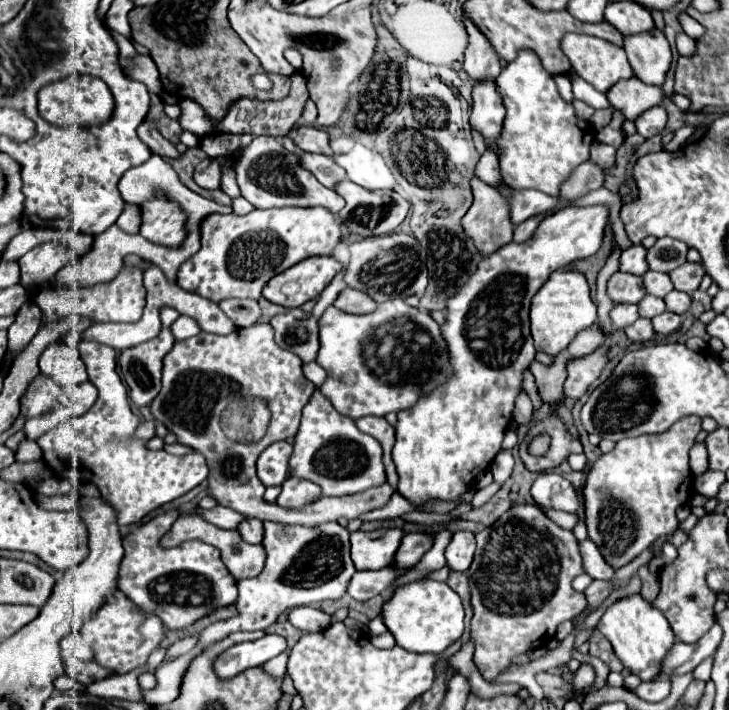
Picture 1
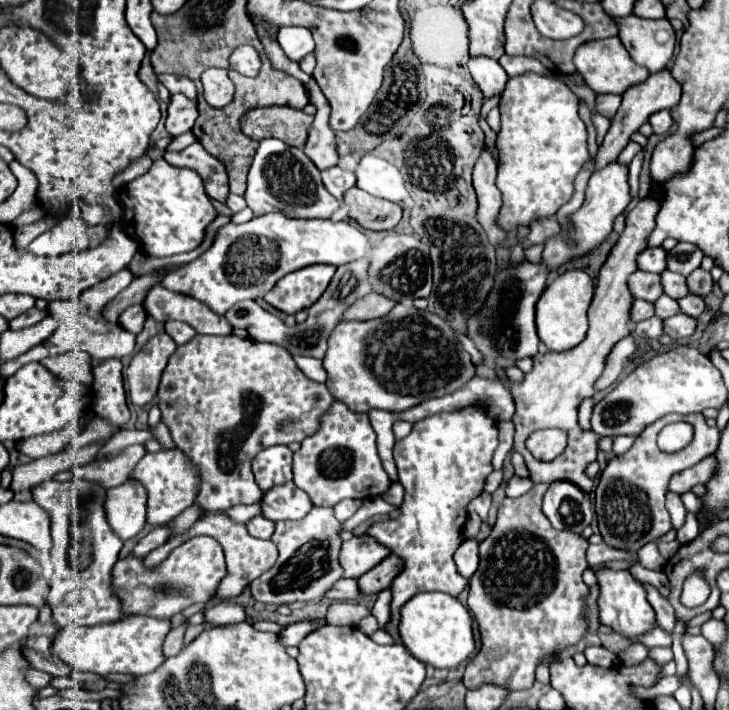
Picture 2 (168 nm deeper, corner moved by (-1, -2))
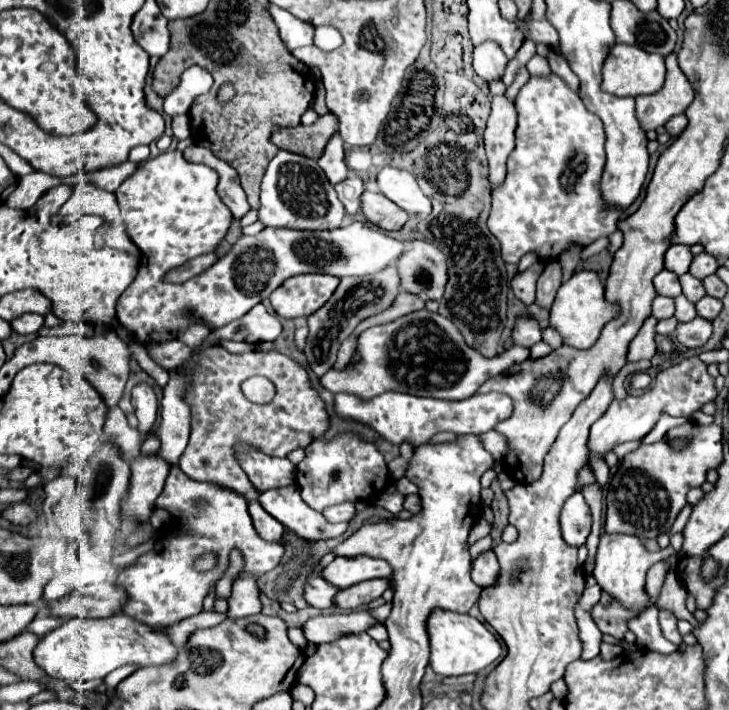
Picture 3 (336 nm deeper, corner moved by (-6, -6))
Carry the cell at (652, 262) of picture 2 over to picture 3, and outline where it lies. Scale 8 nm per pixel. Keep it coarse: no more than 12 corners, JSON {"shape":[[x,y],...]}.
{"shape":[[671,245],[665,269],[687,273],[691,251],[687,245]]}

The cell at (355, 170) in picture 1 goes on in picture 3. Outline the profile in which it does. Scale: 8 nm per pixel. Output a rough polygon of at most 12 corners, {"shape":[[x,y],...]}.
{"shape":[[397,167],[377,173],[379,193],[409,215],[431,213],[413,173]]}

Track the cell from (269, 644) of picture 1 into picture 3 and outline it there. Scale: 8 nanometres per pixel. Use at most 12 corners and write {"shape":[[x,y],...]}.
{"shape":[[365,611],[319,615],[303,625],[307,643],[329,643],[367,631]]}

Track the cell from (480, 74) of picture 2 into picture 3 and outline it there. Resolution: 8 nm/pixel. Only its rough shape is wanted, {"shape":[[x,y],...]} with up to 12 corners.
{"shape":[[497,43],[473,51],[473,69],[487,83],[503,77],[507,61]]}

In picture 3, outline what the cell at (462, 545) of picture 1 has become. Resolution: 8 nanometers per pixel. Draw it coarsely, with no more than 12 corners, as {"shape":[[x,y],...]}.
{"shape":[[493,551],[471,563],[471,579],[479,587],[495,583],[499,563]]}

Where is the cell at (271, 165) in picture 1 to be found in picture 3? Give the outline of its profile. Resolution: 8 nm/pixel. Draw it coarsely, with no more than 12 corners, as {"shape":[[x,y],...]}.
{"shape":[[271,159],[259,221],[335,229],[345,207],[315,159]]}

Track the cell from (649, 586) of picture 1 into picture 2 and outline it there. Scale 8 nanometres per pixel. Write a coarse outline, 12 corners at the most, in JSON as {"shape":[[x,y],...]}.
{"shape":[[657,541],[644,545],[637,555],[643,566],[665,566]]}

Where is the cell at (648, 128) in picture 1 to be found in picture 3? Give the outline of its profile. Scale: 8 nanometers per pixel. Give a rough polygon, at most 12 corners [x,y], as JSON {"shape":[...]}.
{"shape":[[675,115],[665,123],[671,137],[677,137],[687,125],[685,115]]}

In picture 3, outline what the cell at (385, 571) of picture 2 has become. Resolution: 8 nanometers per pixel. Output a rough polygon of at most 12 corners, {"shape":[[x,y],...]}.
{"shape":[[369,579],[343,589],[335,605],[343,609],[363,607],[381,597],[389,581]]}

